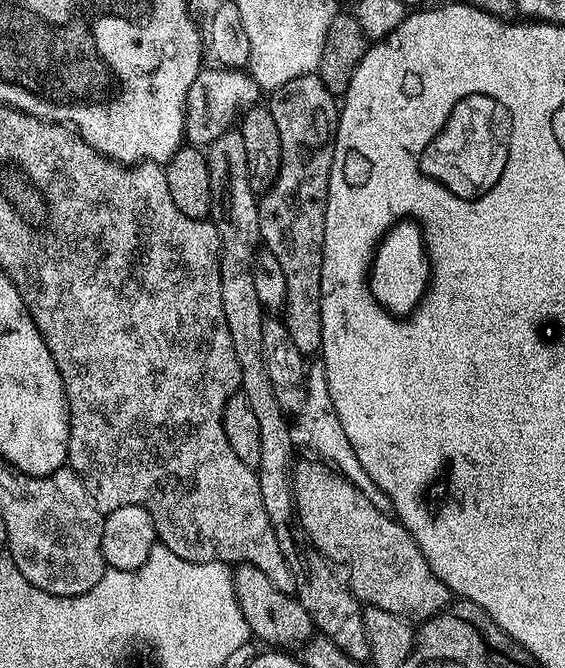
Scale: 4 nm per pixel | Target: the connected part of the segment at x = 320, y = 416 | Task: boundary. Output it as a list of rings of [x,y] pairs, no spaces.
[[[322,370],[316,372],[309,371],[302,385],[304,392],[304,405],[300,408],[296,420],[291,425],[292,443],[297,449],[308,447],[313,452],[315,459],[321,465],[327,466],[333,473],[339,474],[348,480],[359,492],[366,494],[370,502],[383,512],[392,512],[392,503],[390,498],[362,470],[362,462],[358,462],[358,454],[354,454],[354,446],[350,446],[350,438],[346,438],[346,430],[342,430],[342,422],[338,422],[338,414],[330,402],[330,386],[326,386],[326,374]]]

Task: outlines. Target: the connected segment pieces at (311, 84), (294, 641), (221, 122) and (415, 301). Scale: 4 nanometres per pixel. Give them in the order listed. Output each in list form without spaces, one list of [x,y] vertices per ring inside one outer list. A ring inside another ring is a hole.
[[[316,74],[278,86],[267,97],[266,107],[278,126],[278,138],[282,138],[282,166],[274,186],[258,200],[260,238],[266,251],[278,258],[286,278],[282,321],[294,346],[305,358],[312,358],[322,346],[322,250],[340,109],[337,97]]]
[[[249,564],[237,567],[232,572],[232,585],[238,606],[242,606],[242,614],[248,623],[248,631],[261,645],[264,643],[264,646],[271,646],[276,650],[296,650],[292,648],[299,649],[313,639],[312,619],[310,614],[306,614],[300,601],[295,595],[278,590],[278,586],[274,586],[274,582],[270,582],[270,578],[266,578],[266,574],[262,574],[257,568]]]
[[[219,66],[201,67],[184,111],[184,132],[186,140],[192,146],[213,144],[222,134],[233,131],[245,112],[257,107],[262,100],[262,89],[254,82],[247,71]],[[261,96],[261,100],[260,100]]]
[[[405,218],[392,225],[380,238],[372,253],[372,266],[368,274],[368,287],[376,303],[390,316],[407,318],[420,307],[428,290],[430,265],[428,248],[424,244],[424,229],[417,221]]]

